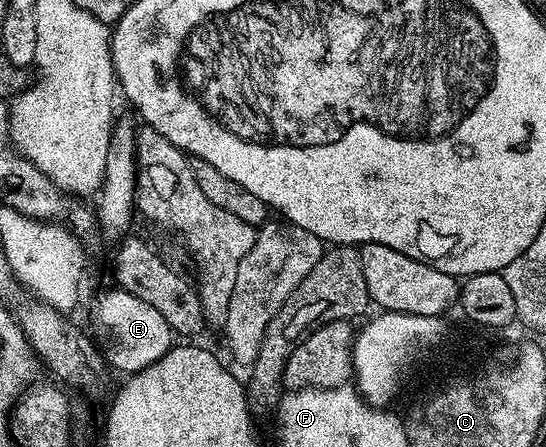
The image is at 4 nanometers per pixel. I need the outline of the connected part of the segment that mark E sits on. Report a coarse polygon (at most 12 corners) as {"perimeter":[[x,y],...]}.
{"perimeter":[[112,290],[97,304],[100,351],[132,374],[175,344],[147,302]]}

